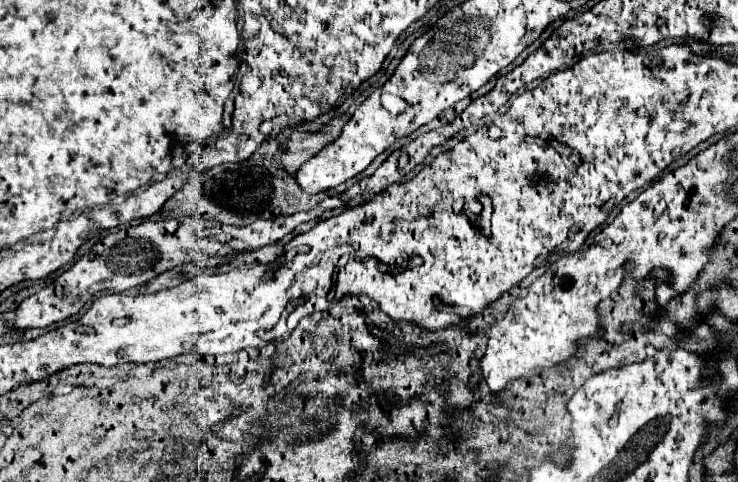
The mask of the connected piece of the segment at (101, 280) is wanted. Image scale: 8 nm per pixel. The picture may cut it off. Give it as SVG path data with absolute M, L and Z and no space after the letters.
M169 218L163 222L147 220L137 226L123 228L99 240L85 256L81 256L73 264L73 268L69 268L57 278L57 286L63 288L61 298L51 298L51 288L39 290L37 294L25 298L17 306L17 310L7 314L7 328L45 328L77 314L95 292L125 292L129 288L147 284L159 274L185 262L193 262L203 256L231 254L231 250L223 246L223 242L227 241L228 238L223 233L211 238L195 236L195 232L191 232L191 218Z

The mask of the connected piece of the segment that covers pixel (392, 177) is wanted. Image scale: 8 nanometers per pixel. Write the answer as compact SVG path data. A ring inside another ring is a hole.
M395 150L395 152L385 160L385 164L375 172L375 188L373 188L373 192L379 192L379 190L383 190L385 186L389 186L389 184L393 184L393 182L399 180L399 178L397 178L399 174L393 170L393 168L397 166L399 156L401 156L401 150Z

